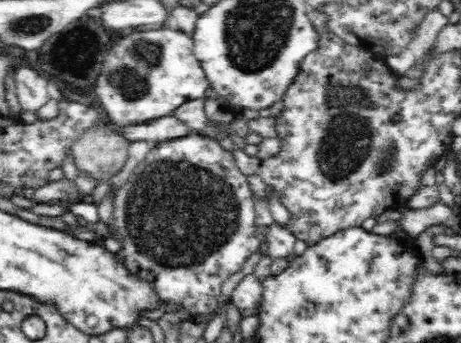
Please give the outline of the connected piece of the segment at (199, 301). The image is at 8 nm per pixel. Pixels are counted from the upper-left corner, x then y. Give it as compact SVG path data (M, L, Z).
M194 133L192 135L169 139L160 142L150 148L144 159L135 167L126 184L116 193L113 209L113 229L119 235L122 248L123 266L132 277L137 277L144 283L149 283L158 294L162 302L176 305L178 311L188 313L190 317L195 315L210 315L218 309L220 297L222 297L222 283L233 273L238 273L246 260L260 248L260 242L256 238L256 209L254 197L247 181L247 175L240 172L232 152L226 151L214 137Z

